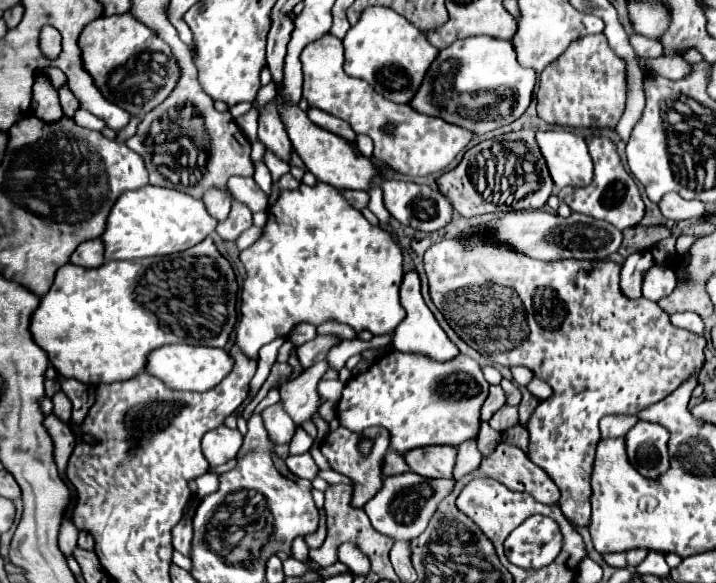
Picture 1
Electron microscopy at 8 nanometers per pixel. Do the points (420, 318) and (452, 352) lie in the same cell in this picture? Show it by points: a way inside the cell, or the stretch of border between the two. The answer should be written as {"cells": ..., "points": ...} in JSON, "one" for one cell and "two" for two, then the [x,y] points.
{"cells":"one","points":[[429,341]]}

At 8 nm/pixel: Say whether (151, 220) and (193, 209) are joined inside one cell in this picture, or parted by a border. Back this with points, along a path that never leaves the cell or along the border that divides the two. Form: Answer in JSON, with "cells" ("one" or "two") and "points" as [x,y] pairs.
{"cells":"one","points":[[173,212]]}

